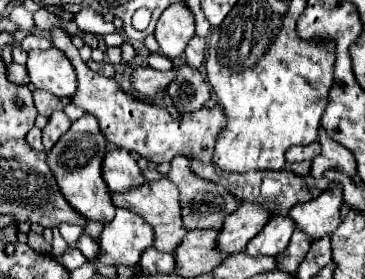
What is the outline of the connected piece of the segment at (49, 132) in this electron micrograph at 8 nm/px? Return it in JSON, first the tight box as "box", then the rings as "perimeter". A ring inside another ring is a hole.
{"box":[42,112,70,152],"perimeter":[[[54,112],[50,118],[48,118],[48,124],[44,126],[42,130],[42,144],[44,144],[44,150],[48,152],[56,142],[58,138],[70,128],[70,120],[64,112]]]}

